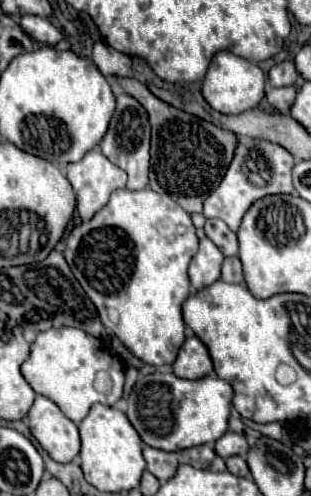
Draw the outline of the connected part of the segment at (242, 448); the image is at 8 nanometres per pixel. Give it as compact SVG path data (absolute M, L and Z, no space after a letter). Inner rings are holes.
M227 432L215 442L215 452L221 458L229 458L229 456L235 456L235 454L245 456L247 450L249 450L249 444L247 444L245 436L235 434L235 432Z

